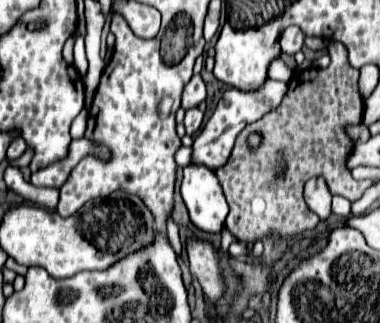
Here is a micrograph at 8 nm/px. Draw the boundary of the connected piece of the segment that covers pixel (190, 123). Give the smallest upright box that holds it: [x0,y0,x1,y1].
[185,108,203,136]

